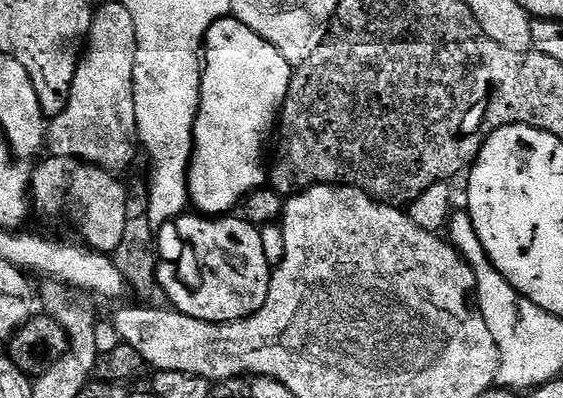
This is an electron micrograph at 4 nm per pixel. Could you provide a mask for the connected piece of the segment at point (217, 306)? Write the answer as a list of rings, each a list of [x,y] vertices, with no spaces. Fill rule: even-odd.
[[[184,213],[178,219],[166,223],[157,235],[157,277],[166,302],[171,302],[168,304],[176,311],[210,323],[232,323],[238,319],[247,319],[257,313],[261,305],[265,305],[265,297],[269,297],[271,284],[273,265],[265,257],[260,228],[242,217],[202,219],[199,215],[191,214]]]

